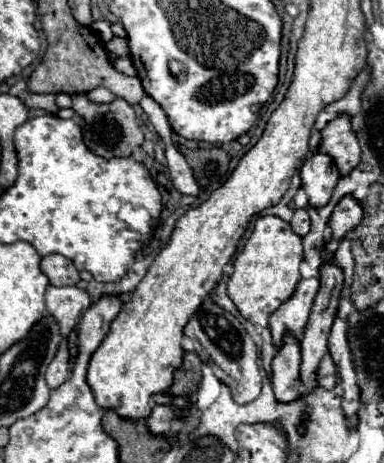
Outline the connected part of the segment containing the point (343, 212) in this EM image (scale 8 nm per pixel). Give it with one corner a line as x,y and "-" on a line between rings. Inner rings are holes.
345,195
337,203
337,207
335,207
335,211
333,211
331,219
329,219
333,239
343,239
351,229
355,229
359,225
359,219
363,219
361,203
355,197

